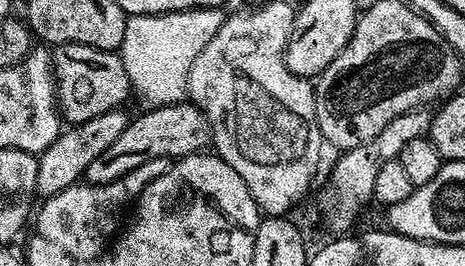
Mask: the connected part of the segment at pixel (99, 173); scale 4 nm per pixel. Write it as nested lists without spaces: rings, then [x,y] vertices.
[[[181,103],[178,105],[158,105],[148,107],[137,117],[129,120],[126,131],[118,135],[118,139],[90,167],[86,167],[83,180],[89,185],[114,183],[114,179],[122,179],[134,167],[141,163],[150,163],[150,159],[179,159],[195,153],[205,152],[212,139],[212,129],[208,120],[197,105]]]

